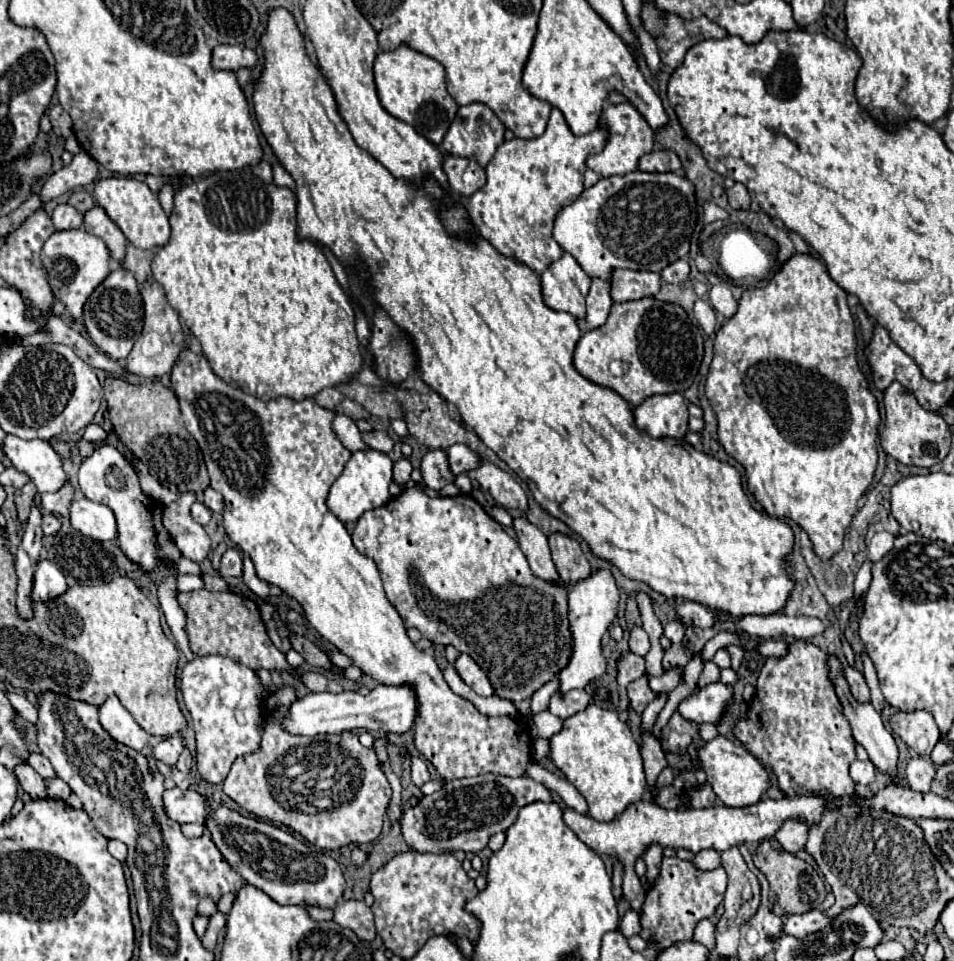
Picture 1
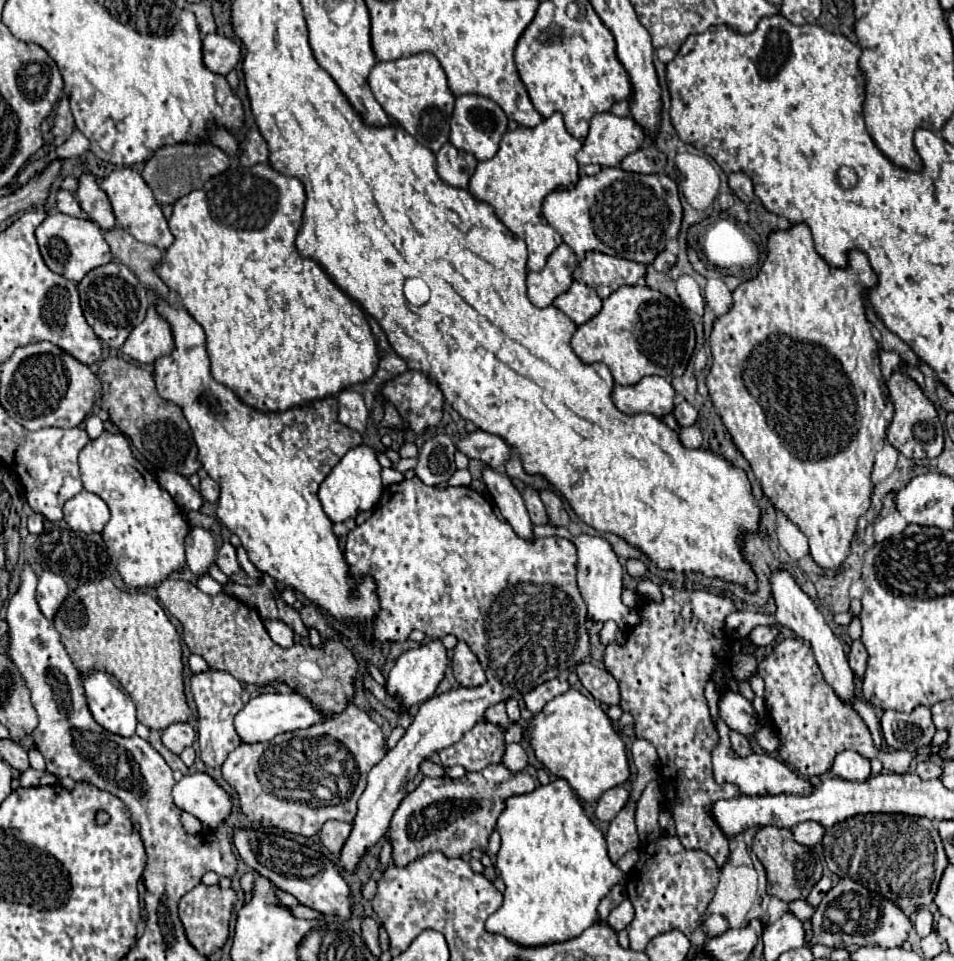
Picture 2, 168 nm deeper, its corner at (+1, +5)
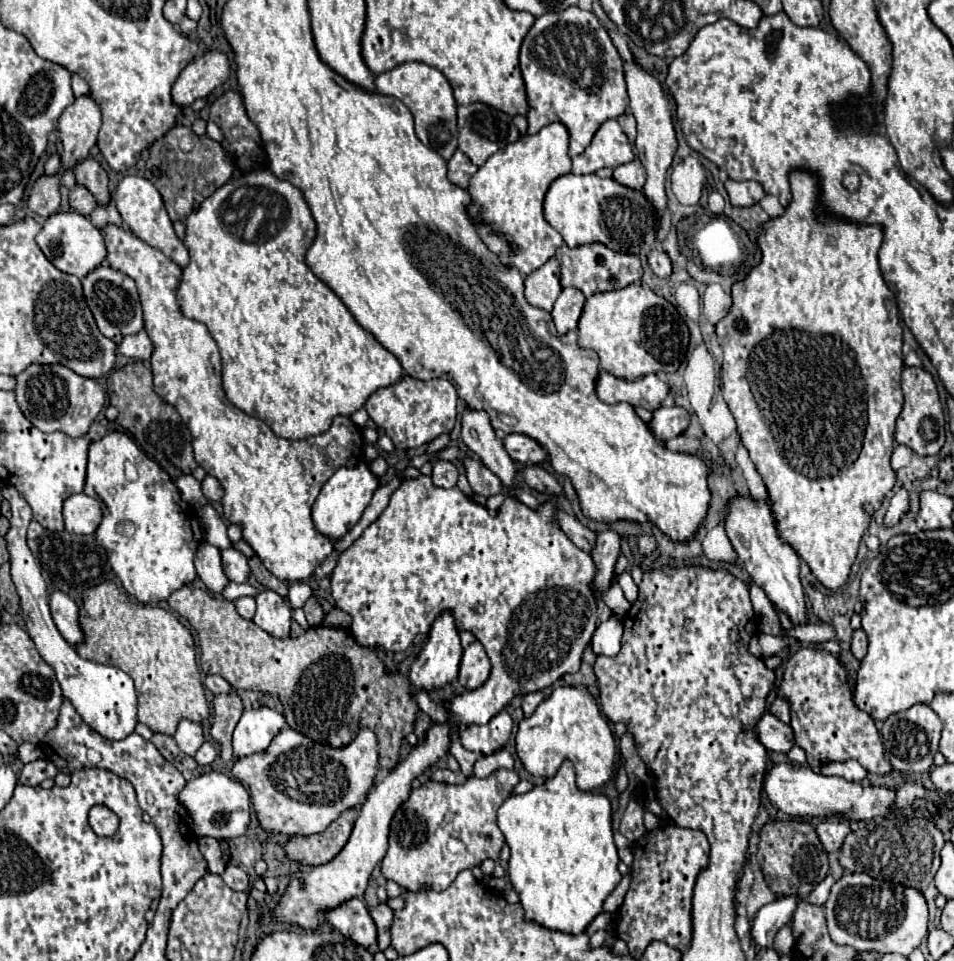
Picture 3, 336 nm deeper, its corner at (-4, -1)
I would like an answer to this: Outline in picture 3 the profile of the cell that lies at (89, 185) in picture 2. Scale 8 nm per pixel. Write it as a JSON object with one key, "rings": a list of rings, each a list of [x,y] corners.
{"rings":[[[93,158],[83,160],[81,164],[75,166],[75,176],[77,176],[77,184],[83,184],[93,194],[99,206],[109,204],[111,200],[109,180],[107,180],[107,172],[99,166],[99,162],[95,162]]]}

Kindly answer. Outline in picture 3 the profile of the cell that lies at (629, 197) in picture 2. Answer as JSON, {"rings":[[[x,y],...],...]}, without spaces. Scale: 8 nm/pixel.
{"rings":[[[565,174],[549,186],[543,208],[545,220],[563,236],[569,248],[599,242],[607,244],[607,248],[615,248],[615,252],[639,256],[643,246],[657,242],[657,214],[651,200],[643,196],[643,190],[627,188],[613,178]]]}

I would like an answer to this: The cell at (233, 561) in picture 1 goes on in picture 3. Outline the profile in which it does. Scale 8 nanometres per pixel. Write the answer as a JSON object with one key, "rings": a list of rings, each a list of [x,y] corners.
{"rings":[[[227,548],[227,550],[221,550],[221,556],[223,556],[223,570],[225,570],[225,576],[237,584],[243,584],[249,576],[249,566],[247,566],[247,558],[235,550],[235,548]]]}

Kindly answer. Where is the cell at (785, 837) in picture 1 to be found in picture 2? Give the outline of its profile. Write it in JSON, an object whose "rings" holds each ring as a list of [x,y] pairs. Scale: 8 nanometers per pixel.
{"rings":[[[802,822],[802,824],[798,824],[792,832],[794,832],[794,840],[796,840],[798,844],[816,846],[816,844],[822,840],[826,828],[824,828],[822,824],[818,824],[818,822]]]}

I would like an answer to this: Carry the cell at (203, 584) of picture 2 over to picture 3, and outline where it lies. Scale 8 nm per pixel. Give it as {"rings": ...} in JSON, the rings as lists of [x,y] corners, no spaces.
{"rings":[[[229,582],[221,592],[221,596],[225,600],[237,600],[241,596],[255,596],[255,594],[257,594],[257,590],[251,584],[235,584],[235,582]]]}

